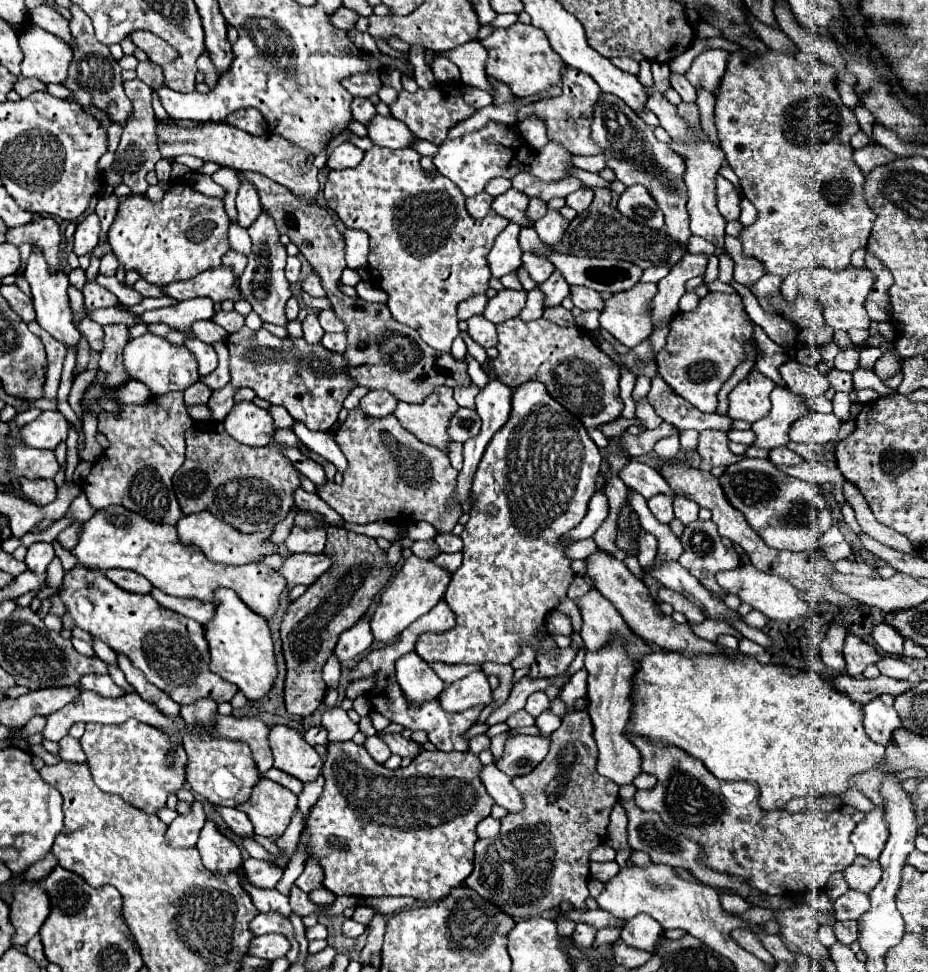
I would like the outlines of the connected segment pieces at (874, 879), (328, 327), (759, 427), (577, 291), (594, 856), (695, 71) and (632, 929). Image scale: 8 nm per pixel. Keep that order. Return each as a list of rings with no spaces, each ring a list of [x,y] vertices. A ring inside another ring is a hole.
[[[855,859],[851,863],[851,867],[847,867],[845,871],[845,879],[849,883],[851,889],[861,891],[861,893],[871,893],[871,889],[881,881],[881,865],[875,863],[867,863],[867,859]]]
[[[321,311],[321,315],[319,315],[319,321],[321,321],[321,327],[327,331],[327,333],[345,333],[347,331],[347,327],[345,327],[345,323],[333,313],[333,311]]]
[[[775,387],[771,393],[771,411],[767,417],[753,423],[753,431],[757,435],[757,441],[753,445],[773,449],[789,443],[789,429],[791,425],[811,413],[813,409],[795,393],[791,393],[785,387]]]
[[[571,287],[571,295],[573,295],[575,307],[579,307],[581,311],[587,311],[587,309],[603,311],[605,307],[605,299],[597,291],[591,291],[587,287]]]
[[[603,843],[591,851],[589,861],[615,861],[615,849]]]
[[[707,49],[695,57],[695,61],[693,61],[691,69],[685,73],[685,77],[689,79],[689,83],[693,87],[703,87],[707,91],[713,91],[723,77],[727,57],[729,57],[729,53],[723,49]]]
[[[635,915],[627,921],[627,927],[621,931],[621,941],[627,947],[653,953],[659,933],[661,933],[661,927],[655,919],[651,919],[649,915]]]

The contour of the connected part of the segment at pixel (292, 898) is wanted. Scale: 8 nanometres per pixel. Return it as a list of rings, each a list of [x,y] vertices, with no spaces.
[[[295,885],[291,887],[291,893],[289,893],[289,903],[291,903],[293,911],[295,911],[295,913],[299,913],[301,917],[305,917],[305,915],[309,915],[309,913],[313,913],[313,911],[317,909],[317,905],[309,901],[307,893],[303,893],[303,891],[301,891],[299,887],[295,887]]]

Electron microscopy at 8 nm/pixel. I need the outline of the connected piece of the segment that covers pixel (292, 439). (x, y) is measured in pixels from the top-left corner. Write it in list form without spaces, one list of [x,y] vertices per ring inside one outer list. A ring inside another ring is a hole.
[[[279,429],[279,431],[275,431],[275,441],[279,441],[279,443],[283,443],[283,445],[299,445],[299,439],[297,439],[297,435],[293,433],[293,431],[289,431],[289,429]]]

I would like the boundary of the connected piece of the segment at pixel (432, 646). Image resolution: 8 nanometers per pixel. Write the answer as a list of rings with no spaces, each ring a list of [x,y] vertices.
[[[527,381],[513,393],[511,417],[505,427],[493,435],[473,477],[471,519],[461,533],[463,563],[451,575],[451,583],[443,595],[455,615],[455,627],[445,633],[421,633],[415,643],[415,651],[427,663],[511,663],[519,653],[521,641],[531,643],[535,651],[539,645],[541,649],[557,647],[549,635],[537,639],[535,631],[547,613],[565,597],[573,579],[571,561],[565,557],[565,545],[559,545],[559,537],[585,517],[587,505],[597,491],[601,459],[583,423],[547,395],[539,381]]]

